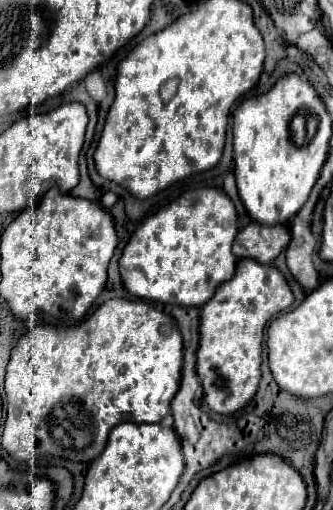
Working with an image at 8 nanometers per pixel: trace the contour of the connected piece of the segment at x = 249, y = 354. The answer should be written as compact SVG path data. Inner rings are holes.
M239 259L229 283L217 287L213 299L201 309L197 375L205 391L205 403L215 413L235 413L255 395L261 379L261 331L281 311L289 309L293 293L275 265L261 265L255 259Z

